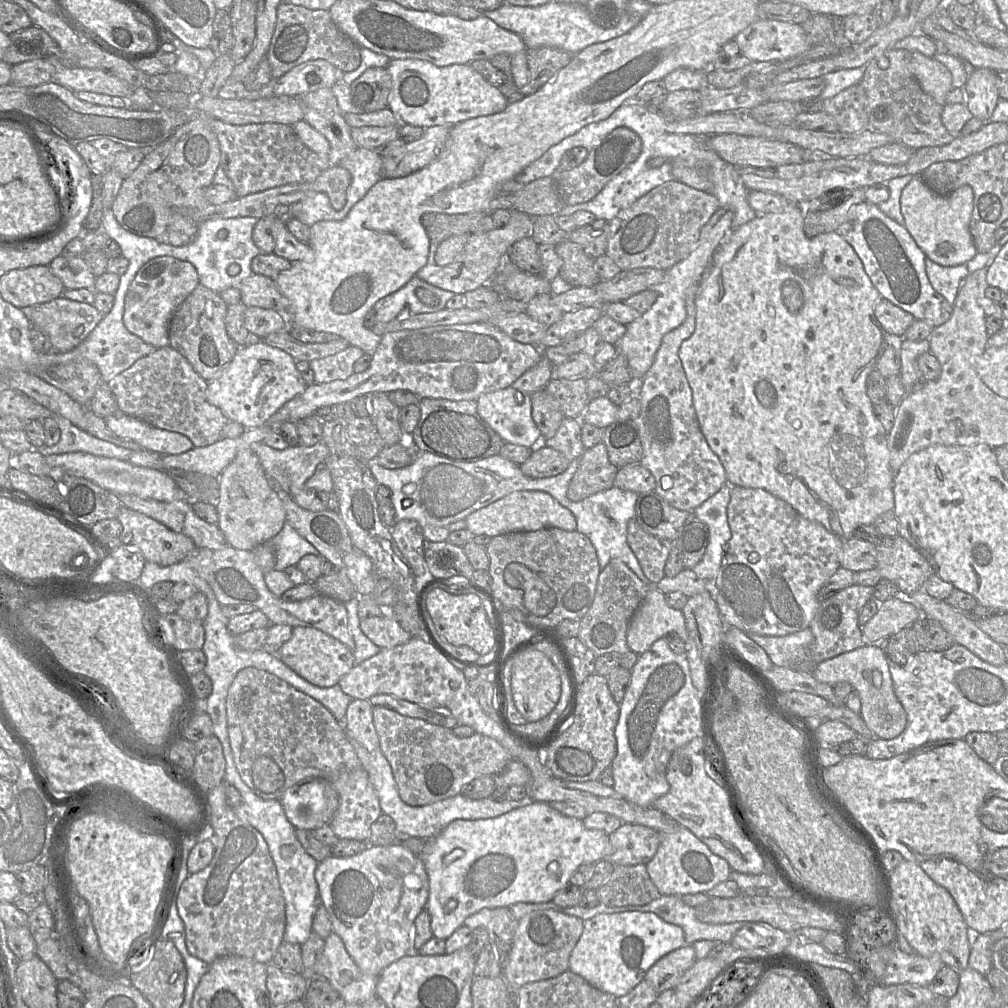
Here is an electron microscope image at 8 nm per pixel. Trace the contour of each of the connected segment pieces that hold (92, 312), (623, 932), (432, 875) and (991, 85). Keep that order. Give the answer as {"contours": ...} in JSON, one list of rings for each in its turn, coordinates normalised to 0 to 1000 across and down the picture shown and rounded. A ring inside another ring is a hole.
{"contours":[[[[63,294],[30,304],[24,309],[32,324],[48,333],[55,349],[67,349],[74,346],[85,337],[102,314],[92,302],[76,300]]],[[[624,904],[624,905],[614,905],[614,906],[597,906],[592,907],[589,910],[578,914],[578,925],[566,944],[564,950],[564,961],[565,963],[575,967],[581,973],[583,973],[590,980],[604,985],[611,990],[621,987],[624,985],[633,975],[639,972],[639,968],[646,958],[648,958],[655,950],[662,947],[663,945],[677,939],[680,938],[687,938],[680,936],[679,925],[675,919],[660,915],[654,909],[647,905],[634,905],[634,904]]],[[[529,795],[524,799],[511,802],[490,812],[473,813],[449,813],[434,829],[423,833],[420,845],[418,848],[415,848],[421,856],[426,872],[426,888],[422,902],[427,908],[427,919],[430,929],[442,933],[450,926],[452,922],[460,918],[460,914],[463,910],[475,905],[480,901],[491,902],[495,900],[506,900],[507,898],[515,895],[537,896],[547,894],[554,885],[556,885],[563,877],[565,876],[564,874],[566,869],[570,866],[574,859],[579,857],[590,857],[597,852],[602,852],[606,847],[607,839],[605,837],[603,827],[593,822],[582,822],[579,819],[577,813],[568,811],[563,811],[549,803],[546,798],[542,796]],[[447,892],[450,892],[454,895],[453,900],[449,905],[442,906],[441,898]]],[[[966,67],[956,84],[957,103],[965,116],[981,121],[989,104],[990,89],[987,84],[988,71],[979,67]]]]}

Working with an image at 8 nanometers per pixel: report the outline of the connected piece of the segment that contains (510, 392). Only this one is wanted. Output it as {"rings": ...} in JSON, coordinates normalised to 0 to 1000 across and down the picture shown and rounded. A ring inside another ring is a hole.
{"rings":[[[505,383],[476,392],[473,408],[501,438],[529,445],[537,438],[538,431],[527,412],[527,392],[520,391],[519,399],[514,400],[512,388]]]}

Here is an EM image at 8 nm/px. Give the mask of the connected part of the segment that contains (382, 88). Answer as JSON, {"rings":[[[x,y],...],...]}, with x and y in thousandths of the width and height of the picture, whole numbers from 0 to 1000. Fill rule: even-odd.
{"rings":[[[381,66],[363,68],[347,83],[348,100],[356,112],[366,112],[385,106],[389,77]]]}

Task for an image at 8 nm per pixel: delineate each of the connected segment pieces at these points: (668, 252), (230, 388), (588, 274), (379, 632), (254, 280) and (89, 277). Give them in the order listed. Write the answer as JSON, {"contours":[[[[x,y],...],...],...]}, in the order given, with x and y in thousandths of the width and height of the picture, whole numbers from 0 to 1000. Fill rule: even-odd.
{"contours":[[[[674,180],[660,181],[615,209],[604,220],[601,252],[617,268],[650,266],[663,269],[690,244],[696,226],[714,206],[711,196]]],[[[261,339],[242,342],[224,363],[205,378],[204,395],[208,401],[216,404],[226,417],[236,419],[244,426],[260,423],[284,399],[302,389],[306,383],[295,367],[293,359],[288,351]]],[[[562,236],[552,244],[552,249],[558,257],[555,273],[567,285],[590,285],[594,281],[590,258],[575,243]]],[[[384,611],[358,614],[357,623],[378,644],[403,639],[409,633],[391,613]]],[[[250,272],[236,285],[239,298],[244,305],[258,305],[278,310],[284,313],[287,308],[286,297],[279,292],[271,277]]],[[[61,252],[48,265],[66,287],[91,286],[93,283],[95,275],[81,254],[64,255]]]]}

